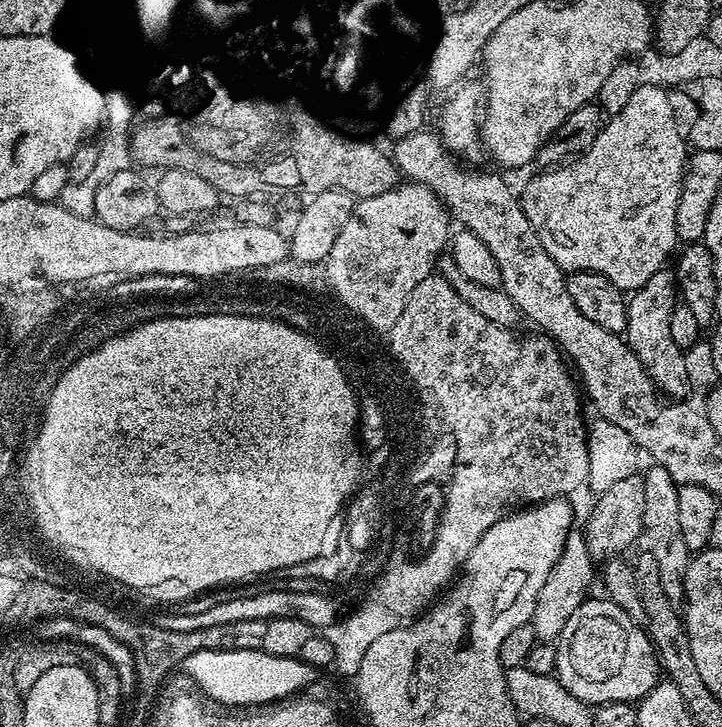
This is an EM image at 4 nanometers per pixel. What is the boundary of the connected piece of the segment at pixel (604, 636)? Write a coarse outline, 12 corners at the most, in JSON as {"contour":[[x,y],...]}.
{"contour":[[587,598],[556,639],[554,674],[587,706],[639,702],[662,680],[656,647],[628,628],[616,672],[612,600]]}

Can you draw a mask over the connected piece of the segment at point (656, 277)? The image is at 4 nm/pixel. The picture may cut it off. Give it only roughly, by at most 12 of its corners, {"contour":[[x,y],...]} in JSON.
{"contour":[[653,271],[628,300],[628,346],[668,398],[688,392],[670,338],[676,278]]}

